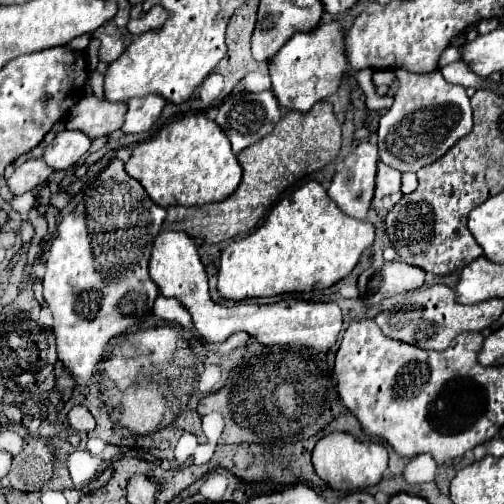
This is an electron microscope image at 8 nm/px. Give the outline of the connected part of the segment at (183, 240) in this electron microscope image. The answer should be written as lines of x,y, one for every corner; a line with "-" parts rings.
160,232
150,254
150,276
166,298
178,298
192,314
194,326
206,344
224,342
232,332
244,330
264,346
302,344
316,350
330,350
342,330
342,310
334,302
306,302
286,298
274,304
244,304
222,306
212,302
208,294
208,278
200,262
194,240
186,232

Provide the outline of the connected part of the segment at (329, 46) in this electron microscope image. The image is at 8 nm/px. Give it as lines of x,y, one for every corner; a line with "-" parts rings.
330,22
318,26
312,32
296,32
290,42
270,60
270,78
272,92
286,110
308,112
316,102
324,100
342,84
342,78
348,70
348,58
344,52
344,28
340,22

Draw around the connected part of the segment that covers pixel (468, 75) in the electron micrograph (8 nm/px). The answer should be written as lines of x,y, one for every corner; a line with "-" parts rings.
454,62
454,64
448,64
444,66
442,70
442,76
446,82
450,84
462,84
462,86
474,86
474,88
484,88
484,78
472,74
472,70
468,70
468,66
464,66
462,62

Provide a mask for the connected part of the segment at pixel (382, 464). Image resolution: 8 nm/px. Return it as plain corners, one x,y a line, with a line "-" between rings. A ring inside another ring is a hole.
330,432
314,446
312,464
316,474
324,482
328,482
330,488
342,492
354,492
366,486
374,486
382,480
388,466
388,450
384,444
378,442
360,442
348,432

